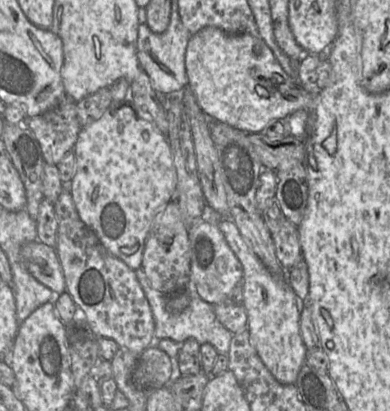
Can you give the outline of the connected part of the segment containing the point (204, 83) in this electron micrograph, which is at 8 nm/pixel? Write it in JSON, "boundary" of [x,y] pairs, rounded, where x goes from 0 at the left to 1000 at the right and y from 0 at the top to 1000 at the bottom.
{"boundary":[[[528,63],[485,92],[474,131],[477,180],[508,255],[536,290],[592,304],[626,321],[667,324],[703,294],[733,292],[762,268],[792,265],[808,241],[808,217],[779,212],[762,187],[738,182],[695,119],[667,90],[641,83],[585,83]]]}

